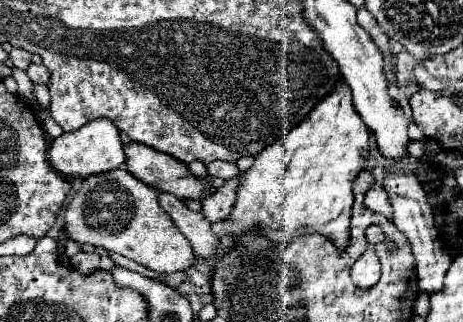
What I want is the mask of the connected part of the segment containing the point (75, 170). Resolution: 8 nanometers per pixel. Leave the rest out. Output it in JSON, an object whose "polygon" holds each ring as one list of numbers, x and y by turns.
{"polygon":[[97,119,87,123,83,129,63,133,57,139,53,139,49,149,49,163,65,177,81,177,87,179,91,175,107,173,117,169,125,161,123,143,119,139,117,127,109,119]]}

